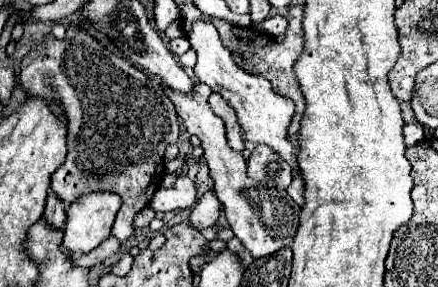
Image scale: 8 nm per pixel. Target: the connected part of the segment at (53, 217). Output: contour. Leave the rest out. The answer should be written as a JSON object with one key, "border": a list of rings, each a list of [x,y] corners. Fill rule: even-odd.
{"border":[[[49,193],[47,197],[47,207],[45,207],[45,213],[43,217],[53,225],[53,227],[63,227],[65,225],[65,205],[63,201],[55,195],[55,193]]]}

